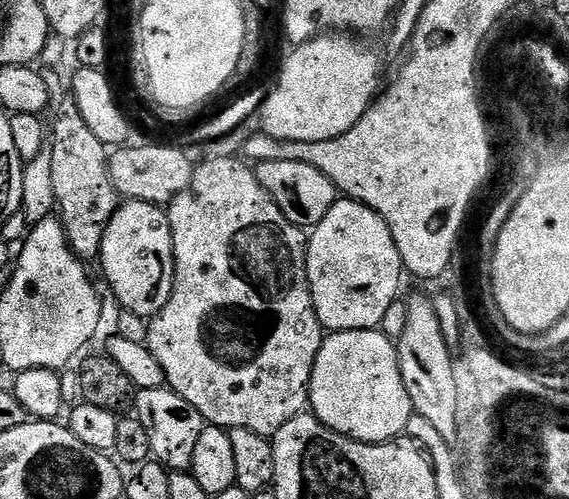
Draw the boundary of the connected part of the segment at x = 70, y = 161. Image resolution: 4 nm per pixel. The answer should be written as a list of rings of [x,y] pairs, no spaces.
[[[67,100],[62,106],[62,111],[55,116],[54,126],[52,122],[52,141],[48,148],[52,152],[52,188],[56,188],[58,201],[56,210],[61,217],[62,227],[66,229],[70,247],[83,260],[97,259],[102,253],[102,241],[104,230],[108,228],[108,220],[112,220],[120,205],[120,197],[110,175],[108,147],[100,140],[96,140],[96,135],[92,132],[92,128],[88,128],[84,116],[80,116],[77,102]]]

